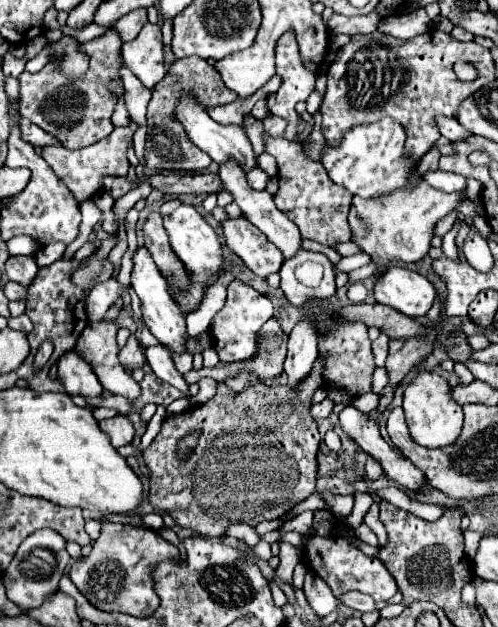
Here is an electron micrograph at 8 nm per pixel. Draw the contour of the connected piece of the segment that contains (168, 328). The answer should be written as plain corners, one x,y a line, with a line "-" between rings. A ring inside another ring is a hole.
139,246
133,254
133,272
131,272
131,286
135,294
141,300
141,312
143,312
143,324
151,330
151,334
173,352
185,352
183,348
183,336
185,336
185,314
175,306
175,300
171,298
171,290
159,268
155,266
149,250
145,246

